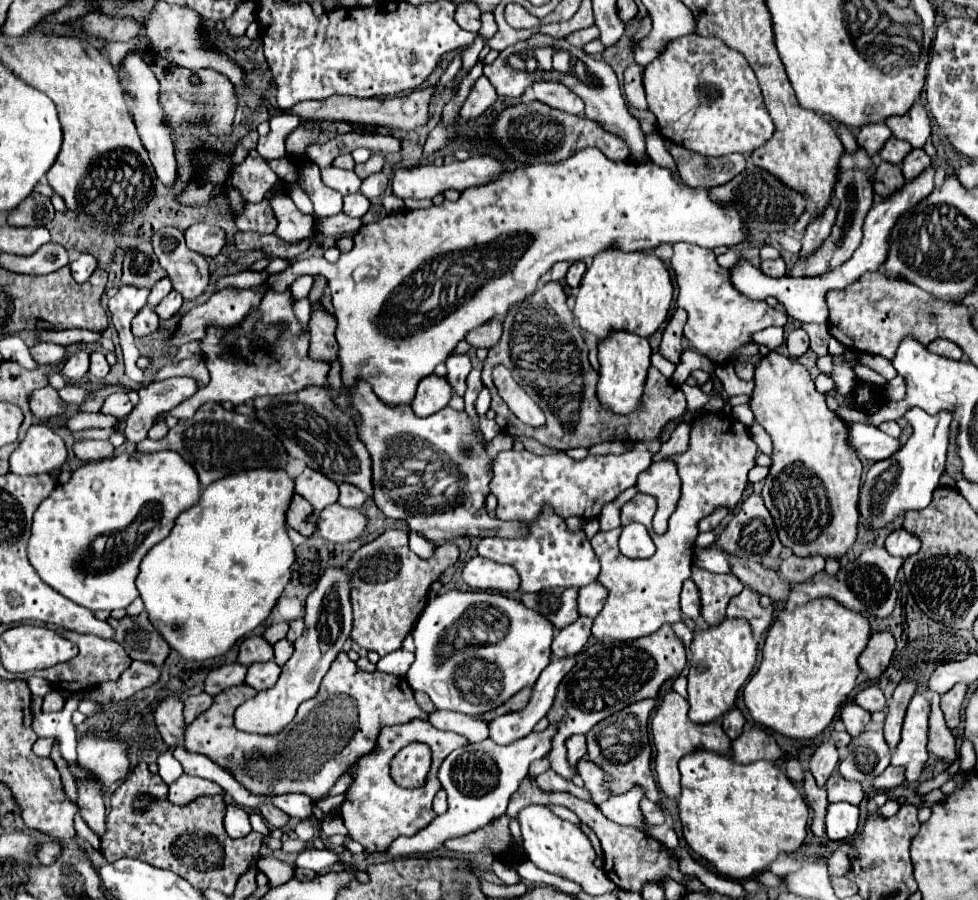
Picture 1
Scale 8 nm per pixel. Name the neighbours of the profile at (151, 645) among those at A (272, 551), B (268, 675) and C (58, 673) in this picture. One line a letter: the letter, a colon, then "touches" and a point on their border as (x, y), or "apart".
A: touches (157, 630)
B: apart
C: touches (124, 649)

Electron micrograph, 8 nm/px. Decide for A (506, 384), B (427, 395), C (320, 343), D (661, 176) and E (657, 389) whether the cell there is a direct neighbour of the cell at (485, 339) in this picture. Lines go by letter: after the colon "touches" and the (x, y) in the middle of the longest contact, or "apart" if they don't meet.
A: apart
B: apart
C: apart
D: touches (483, 324)
E: touches (501, 333)

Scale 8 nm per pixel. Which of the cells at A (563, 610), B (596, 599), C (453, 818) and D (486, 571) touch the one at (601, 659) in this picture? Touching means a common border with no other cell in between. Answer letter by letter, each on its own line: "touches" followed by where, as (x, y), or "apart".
A: apart
B: apart
C: touches (552, 739)
D: apart

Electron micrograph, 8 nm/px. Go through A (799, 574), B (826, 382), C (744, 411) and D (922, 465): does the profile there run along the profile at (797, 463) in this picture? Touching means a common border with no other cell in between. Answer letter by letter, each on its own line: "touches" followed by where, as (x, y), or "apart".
A: touches (809, 555)
B: touches (817, 390)
C: touches (752, 412)
D: touches (858, 500)

